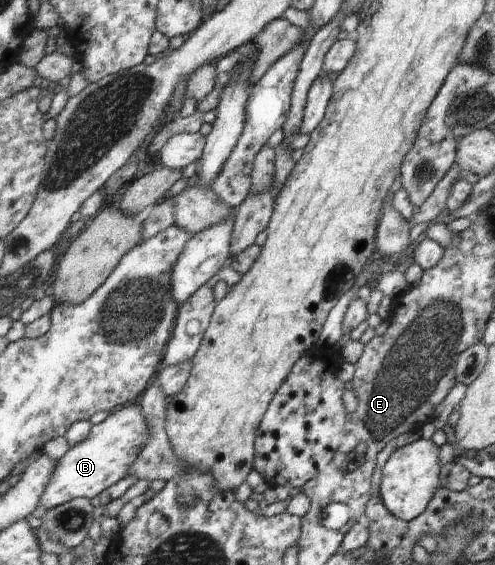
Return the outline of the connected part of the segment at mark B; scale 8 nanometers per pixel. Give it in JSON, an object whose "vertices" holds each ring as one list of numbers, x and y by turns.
{"vertices":[[137,404,122,409,114,409,110,415,97,425,92,425,90,433,79,444,69,447,58,461,46,489,40,495,38,505,50,510,78,498,92,499,104,489,112,487,124,478,143,451,149,438,147,419]]}

